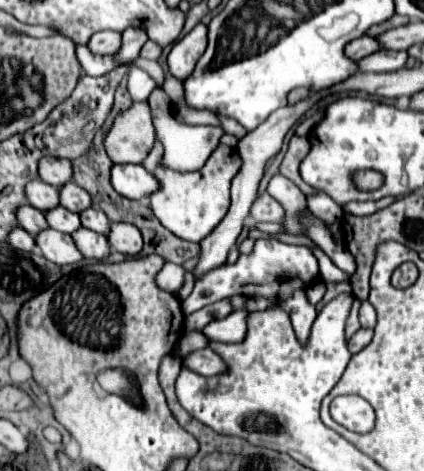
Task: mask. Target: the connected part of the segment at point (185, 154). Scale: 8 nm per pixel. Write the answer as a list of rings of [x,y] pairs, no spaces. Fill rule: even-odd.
[[[156,88],[152,92],[152,98],[148,98],[148,104],[152,108],[152,118],[156,126],[156,136],[160,138],[164,146],[164,154],[160,160],[160,166],[168,166],[170,170],[180,170],[180,172],[194,172],[204,166],[208,156],[216,150],[220,144],[220,138],[224,134],[222,126],[188,126],[180,122],[172,112],[170,112],[170,98],[162,88]]]

